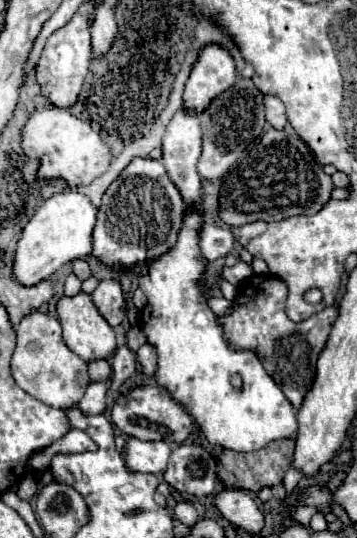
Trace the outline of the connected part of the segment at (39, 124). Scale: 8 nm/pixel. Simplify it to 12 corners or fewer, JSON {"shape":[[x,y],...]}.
{"shape":[[34,113],[22,149],[38,177],[94,181],[112,159],[88,121]]}

